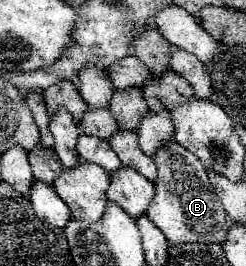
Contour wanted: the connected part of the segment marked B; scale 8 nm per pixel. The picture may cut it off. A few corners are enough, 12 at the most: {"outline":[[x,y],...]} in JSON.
{"outline":[[174,139],[150,221],[170,243],[222,243],[230,217],[200,159]]}

